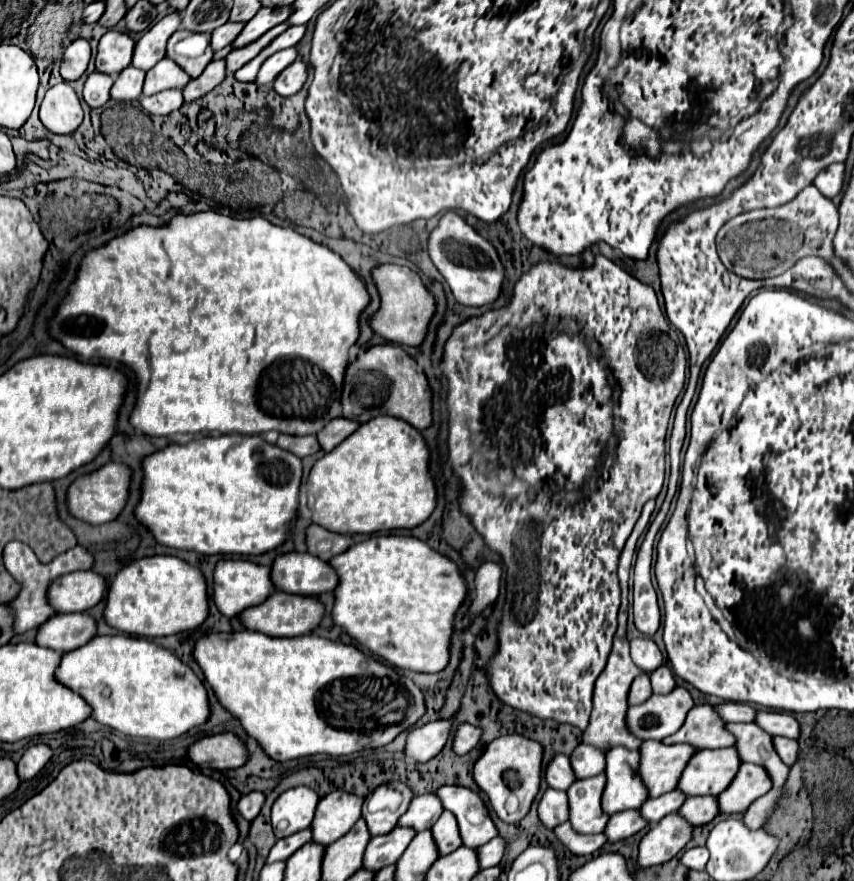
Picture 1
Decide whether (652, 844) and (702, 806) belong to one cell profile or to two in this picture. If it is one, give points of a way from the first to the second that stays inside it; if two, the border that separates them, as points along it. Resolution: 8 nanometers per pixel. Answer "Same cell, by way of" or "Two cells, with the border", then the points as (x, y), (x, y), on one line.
Two cells, with the border (679, 812), (683, 817), (685, 817), (685, 819), (691, 825), (694, 826)

